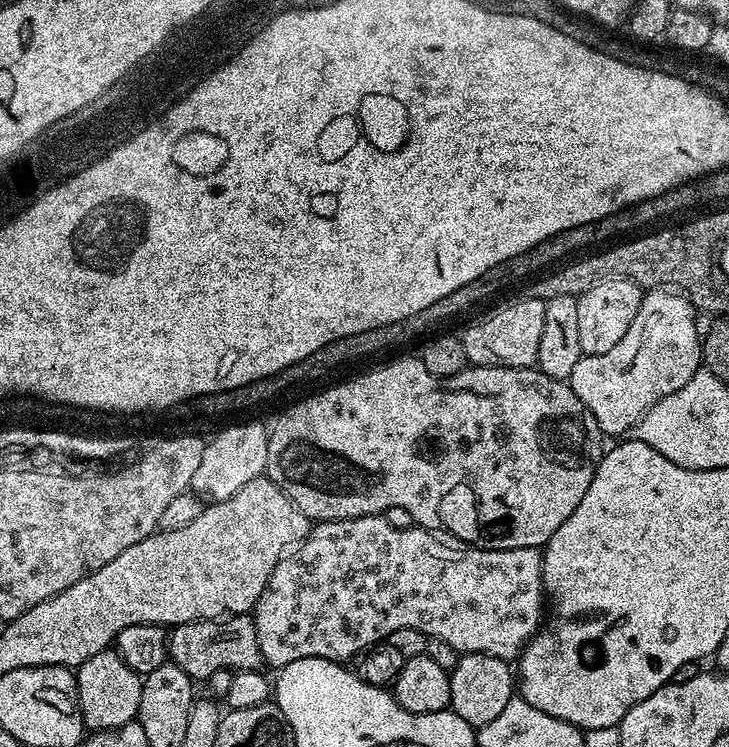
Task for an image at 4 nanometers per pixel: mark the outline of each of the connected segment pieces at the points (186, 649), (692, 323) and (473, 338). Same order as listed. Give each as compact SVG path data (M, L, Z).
M232 614L227 618L214 620L194 620L190 624L177 624L167 633L166 647L168 660L177 664L186 674L192 677L193 681L204 682L214 670L231 668L233 672L242 670L257 670L264 664L264 655L258 646L258 634L256 633L256 622L248 614Z
M648 290L618 346L606 350L606 354L581 355L570 383L586 410L594 414L605 437L620 438L631 433L659 400L690 382L702 364L702 336L697 332L697 321L698 313L687 295L676 290Z
M521 298L500 308L489 320L480 320L462 332L469 365L486 368L530 368L542 342L546 322L545 301Z

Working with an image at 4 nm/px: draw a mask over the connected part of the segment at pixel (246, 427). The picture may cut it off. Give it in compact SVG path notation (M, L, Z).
M260 422L230 426L204 445L202 463L192 479L191 491L212 502L229 500L246 482L265 475L268 467L268 428Z

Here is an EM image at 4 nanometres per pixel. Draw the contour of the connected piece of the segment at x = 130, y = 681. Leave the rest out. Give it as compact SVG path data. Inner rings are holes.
M105 650L86 658L75 669L76 693L80 699L80 714L84 717L84 727L88 730L121 728L133 723L140 715L142 702L141 673L126 666L124 659L115 650Z

